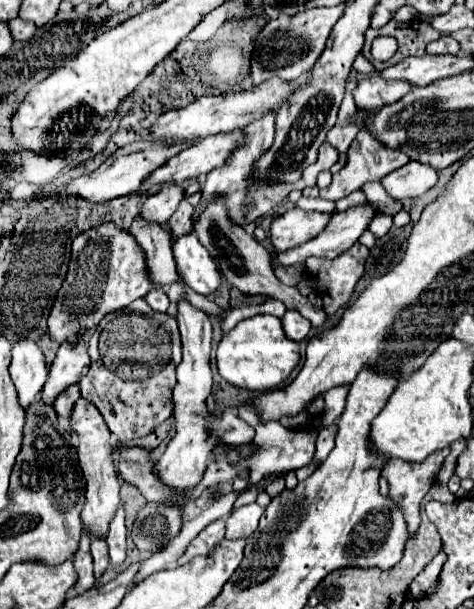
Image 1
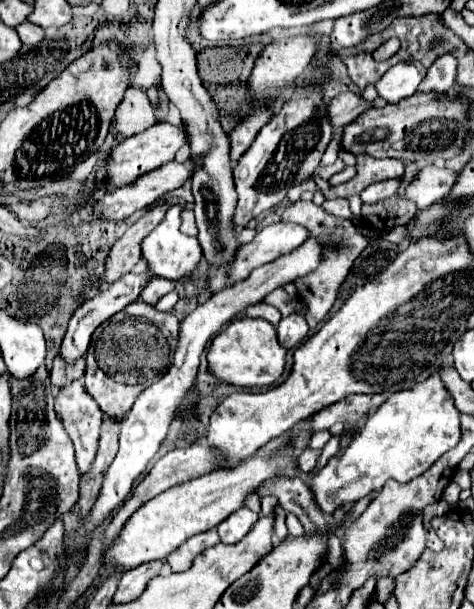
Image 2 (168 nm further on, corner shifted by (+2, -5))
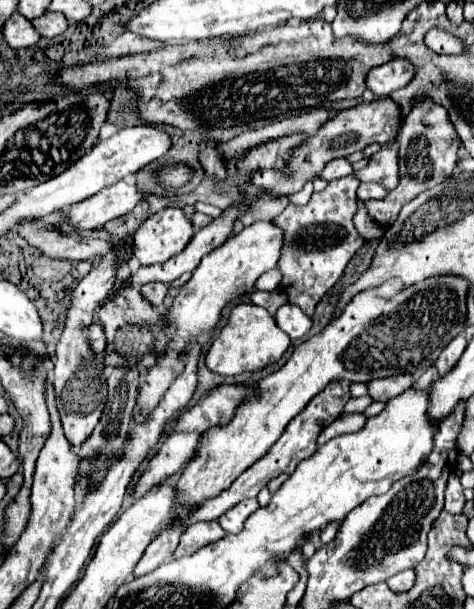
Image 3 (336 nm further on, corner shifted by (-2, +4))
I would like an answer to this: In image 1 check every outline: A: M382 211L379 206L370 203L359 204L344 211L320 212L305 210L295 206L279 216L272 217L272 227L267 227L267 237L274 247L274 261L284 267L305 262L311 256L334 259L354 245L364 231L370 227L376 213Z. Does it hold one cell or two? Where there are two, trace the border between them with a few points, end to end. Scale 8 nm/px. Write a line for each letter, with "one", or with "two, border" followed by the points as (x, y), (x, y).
A: two, border (333, 212), (323, 230), (312, 239), (274, 255)

